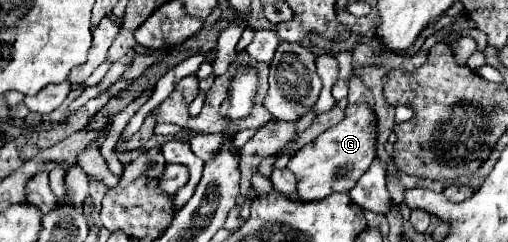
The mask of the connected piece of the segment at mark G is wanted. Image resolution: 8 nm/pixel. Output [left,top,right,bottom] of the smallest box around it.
[287,104,377,202]

